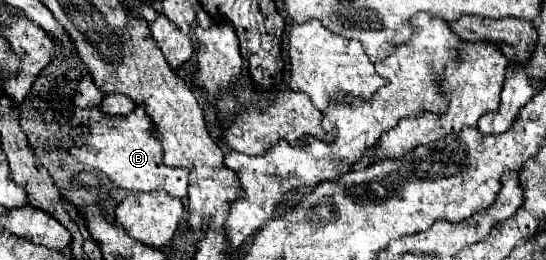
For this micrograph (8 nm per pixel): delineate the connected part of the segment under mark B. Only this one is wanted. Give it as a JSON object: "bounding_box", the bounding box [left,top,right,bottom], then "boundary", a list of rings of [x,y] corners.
{"bounding_box":[58,106,188,198],"boundary":[[[136,106],[122,118],[110,118],[102,114],[100,108],[82,108],[74,112],[76,118],[70,118],[64,124],[58,140],[58,146],[80,158],[90,168],[104,172],[116,186],[126,190],[166,190],[170,196],[184,198],[188,194],[188,170],[168,168],[162,160],[162,144],[156,136],[154,124],[150,124],[150,116],[142,106]]]}

